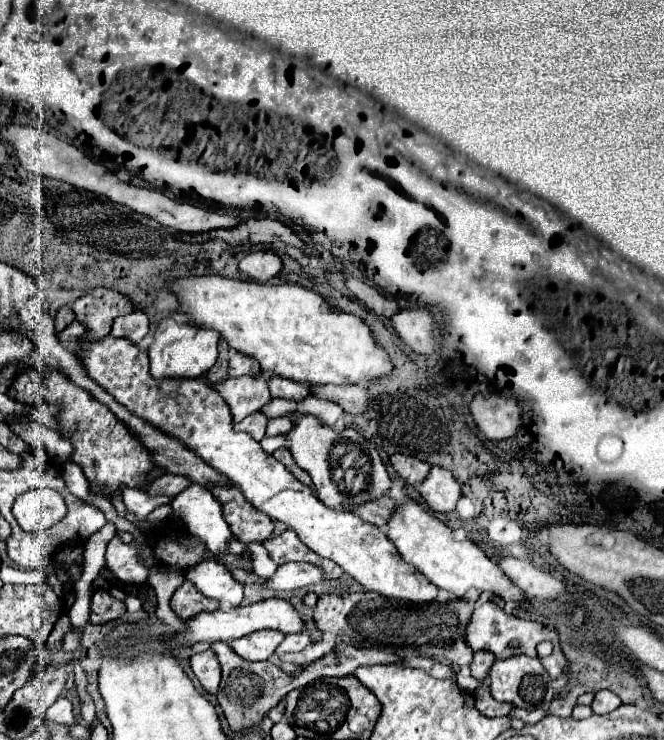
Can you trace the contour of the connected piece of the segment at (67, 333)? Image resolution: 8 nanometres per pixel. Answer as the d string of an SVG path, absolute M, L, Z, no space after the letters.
M74 320L63 331L58 333L58 338L62 343L67 345L78 341L85 333L85 326Z

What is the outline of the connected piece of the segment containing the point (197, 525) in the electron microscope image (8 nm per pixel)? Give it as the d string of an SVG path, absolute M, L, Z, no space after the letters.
M192 483L172 499L170 507L174 519L180 521L190 535L202 539L214 555L224 553L226 543L232 539L232 533L222 517L220 503L204 485Z

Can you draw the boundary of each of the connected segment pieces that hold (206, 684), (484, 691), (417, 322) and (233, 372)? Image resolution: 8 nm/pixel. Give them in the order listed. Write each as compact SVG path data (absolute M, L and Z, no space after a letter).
M212 649L192 655L190 667L192 667L194 675L198 677L198 681L202 683L202 687L206 691L210 691L210 693L218 691L218 685L220 685L220 663L218 663L218 659L216 659Z
M480 685L476 691L474 691L475 707L488 715L488 717L503 717L510 715L510 711L514 709L512 703L498 703L492 695L490 695L490 689L486 685Z
M402 309L392 317L400 339L416 353L432 355L438 347L434 333L434 313L430 309Z
M232 351L230 357L230 367L228 367L228 375L230 377L238 377L238 375L256 375L260 371L258 361L250 355L242 355L238 351Z

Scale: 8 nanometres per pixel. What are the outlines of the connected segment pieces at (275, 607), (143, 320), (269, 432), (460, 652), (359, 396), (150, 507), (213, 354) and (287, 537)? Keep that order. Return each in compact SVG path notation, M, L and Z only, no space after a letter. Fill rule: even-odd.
M266 599L260 603L252 603L248 607L232 607L228 611L218 609L212 613L198 613L192 621L188 621L188 631L176 635L174 641L178 645L192 645L198 641L206 641L206 643L230 641L230 639L238 639L260 629L278 629L282 633L302 633L306 629L306 623L292 603L284 599ZM270 625L282 625L282 627L270 627Z
M138 307L138 309L134 309L128 315L116 317L114 323L112 323L110 335L114 335L114 337L126 337L132 343L140 343L146 337L146 333L148 333L148 325L150 325L148 323L148 315Z
M287 417L270 419L266 429L266 436L276 436L287 433L294 424Z
M374 591L350 593L350 595L322 595L318 599L314 621L322 631L322 641L312 643L298 653L286 653L280 656L282 661L307 665L330 653L334 649L334 641L350 641L356 647L378 647L386 651L400 653L402 657L422 655L448 665L470 665L472 653L466 647L464 631L470 615L474 613L476 603L468 599L456 599L450 603L424 603L414 607L412 603L390 601Z
M324 385L324 387L310 387L312 393L322 391L330 401L342 405L342 409L346 413L352 413L352 415L360 415L368 409L370 405L370 397L368 393L358 387L358 385Z
M126 489L126 491L122 491L122 499L124 499L124 505L128 507L128 511L134 513L136 523L142 525L142 523L146 521L146 517L148 517L156 507L160 507L160 505L164 505L164 503L170 503L172 497L164 497L164 495L160 495L160 497L150 497L150 495L146 495L144 491L138 491L138 489Z
M166 317L158 323L154 331L154 341L148 347L150 357L150 375L156 379L162 377L200 377L204 375L218 357L218 331L196 327L194 323L178 323L174 317Z
M286 529L278 537L266 539L262 545L278 565L288 561L306 561L306 545L298 539L298 535L294 535L292 529Z

